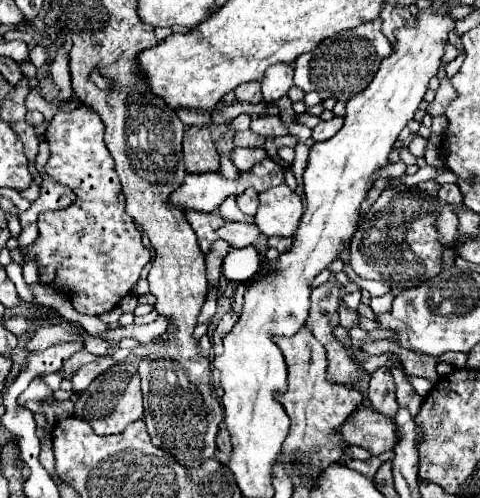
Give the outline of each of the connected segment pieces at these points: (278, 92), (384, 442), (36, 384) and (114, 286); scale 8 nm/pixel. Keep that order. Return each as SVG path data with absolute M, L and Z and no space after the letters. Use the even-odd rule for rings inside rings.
M278 63L268 69L262 81L262 97L266 103L276 103L278 99L286 97L292 87L292 67Z
M360 409L342 427L342 437L344 437L344 441L348 445L362 445L364 449L370 449L372 455L380 455L380 453L390 451L392 447L396 447L396 443L398 443L398 429L396 429L394 419L382 415L382 413L374 411L374 409Z
M36 377L36 379L28 385L28 389L18 395L18 405L24 407L28 401L38 401L38 403L42 403L42 401L46 401L50 395L52 395L52 389L46 387L46 383L42 383L42 381Z
M82 105L82 107L76 107L76 109L72 109L72 111L58 111L58 113L52 117L52 121L50 121L50 125L48 125L48 129L46 129L46 141L48 141L48 145L50 145L50 159L48 159L48 163L44 165L46 173L48 173L54 181L58 181L58 183L66 185L68 189L72 189L74 195L76 195L76 199L74 199L74 203L72 203L70 207L66 207L66 209L60 209L60 211L44 211L44 213L38 215L38 231L40 231L40 233L38 233L36 243L28 247L28 257L32 257L32 259L38 261L38 265L40 265L40 269L38 269L40 281L42 281L42 283L48 283L48 285L52 285L56 291L68 295L70 301L72 301L72 305L74 305L74 309L76 309L78 313L84 313L84 315L100 315L100 313L104 313L104 311L114 309L114 307L118 305L118 301L120 301L124 295L128 295L128 293L132 291L132 287L136 285L136 281L138 281L138 277L140 277L142 267L150 261L150 251L142 245L142 233L140 233L140 229L136 227L136 223L132 221L132 217L128 217L128 213L126 213L126 209L124 209L124 195L122 195L122 187L120 187L120 181L118 181L116 171L114 171L114 159L112 159L112 155L110 155L110 151L106 149L106 143L104 143L104 123L102 123L100 117L96 115L96 111L92 111L92 109L84 107L84 105Z

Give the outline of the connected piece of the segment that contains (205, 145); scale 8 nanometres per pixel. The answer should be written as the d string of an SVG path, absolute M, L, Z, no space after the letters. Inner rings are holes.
M188 127L184 135L184 163L188 173L220 173L220 155L208 127Z

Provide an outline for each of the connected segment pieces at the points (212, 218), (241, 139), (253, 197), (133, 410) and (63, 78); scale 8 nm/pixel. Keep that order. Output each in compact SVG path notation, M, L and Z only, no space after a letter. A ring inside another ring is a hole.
M186 211L186 221L192 225L196 237L198 237L198 245L202 249L202 253L206 255L212 247L212 243L218 239L216 229L220 225L224 225L224 219L218 213L196 213L196 211Z
M246 129L246 131L234 135L234 145L236 147L258 147L258 145L264 147L264 141L266 141L266 137L254 133L252 129Z
M248 187L242 195L238 195L238 207L244 215L254 217L256 215L256 207L258 207L258 193L252 191L252 187Z
M116 363L108 371L100 373L90 387L80 393L80 399L74 407L74 417L84 419L92 425L96 435L112 435L122 433L130 423L140 421L144 417L142 409L142 391L140 391L140 375L134 365Z
M58 47L58 57L50 63L50 73L54 83L60 87L58 97L60 99L70 99L72 97L72 87L70 87L70 69L68 69L68 53L64 47Z

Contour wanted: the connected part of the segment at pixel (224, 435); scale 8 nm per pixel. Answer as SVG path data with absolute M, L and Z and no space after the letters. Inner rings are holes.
M221 427L217 438L216 438L217 448L224 453L224 455L228 455L228 453L232 452L232 445L230 442L230 435L226 428Z

